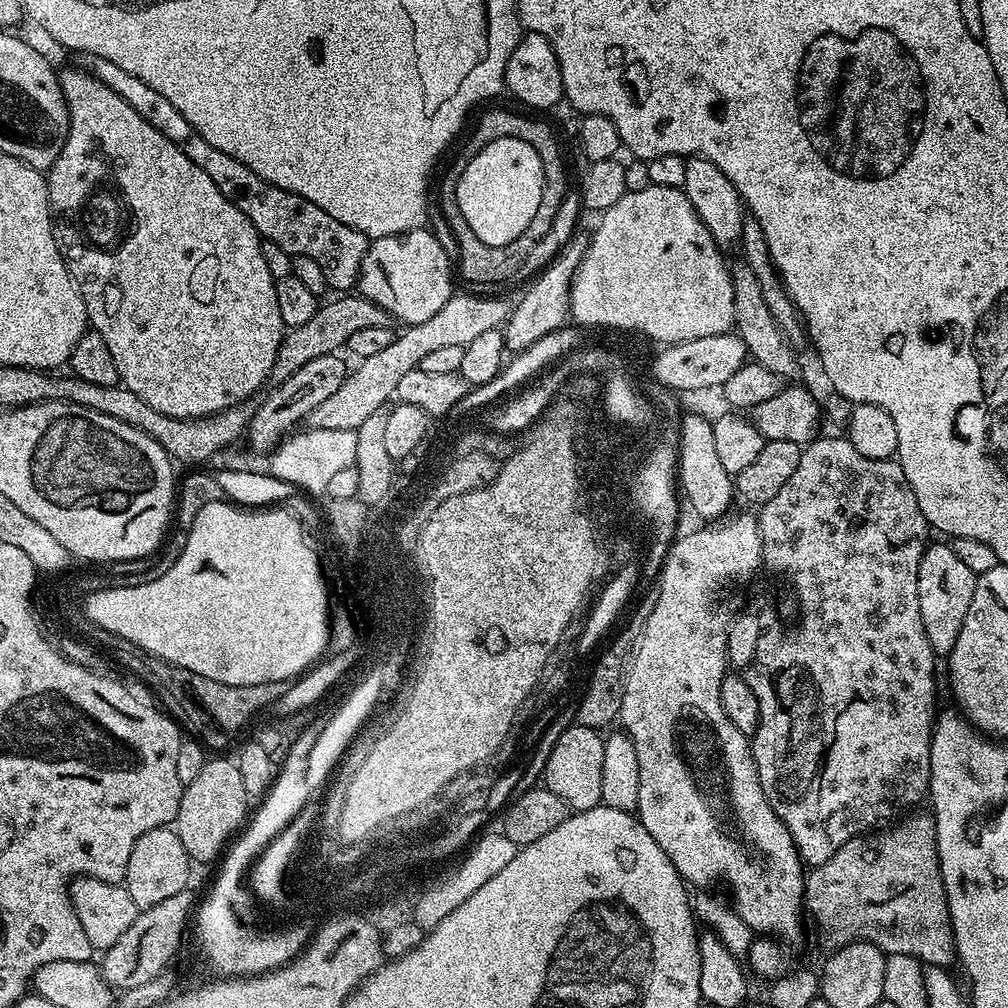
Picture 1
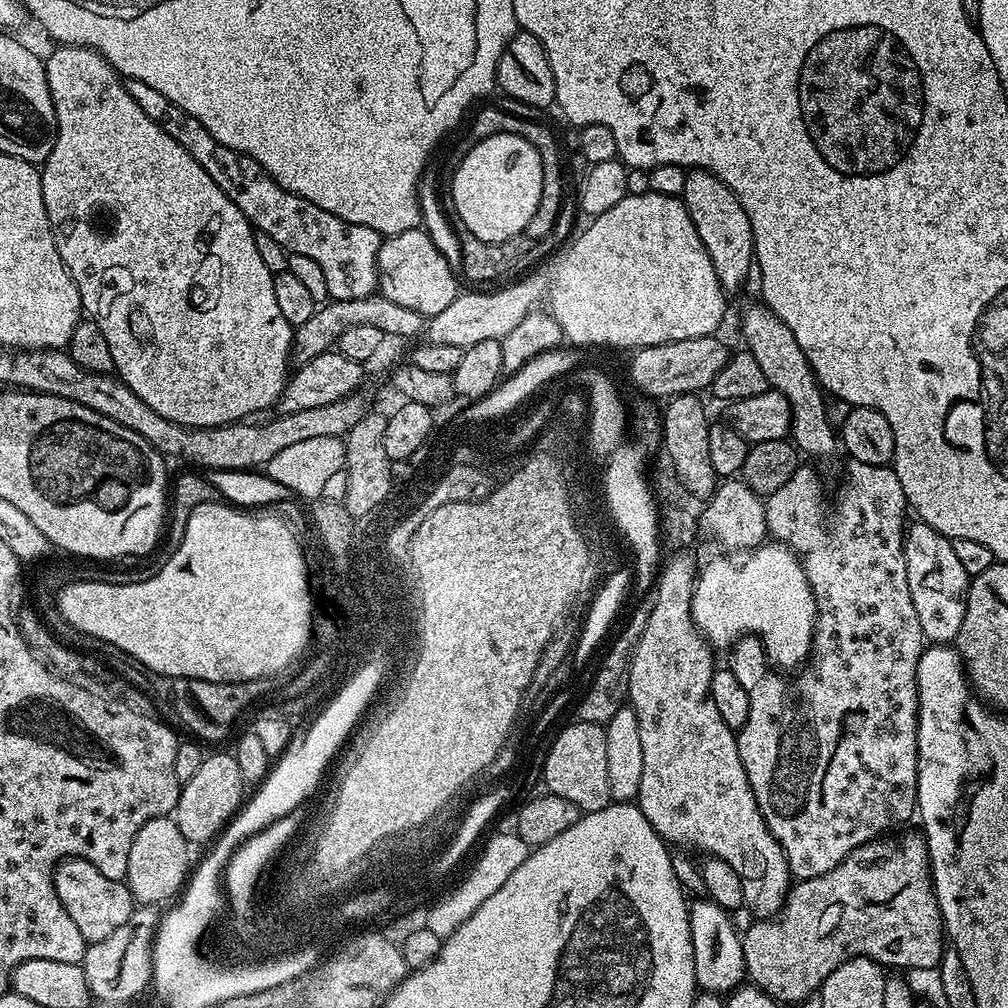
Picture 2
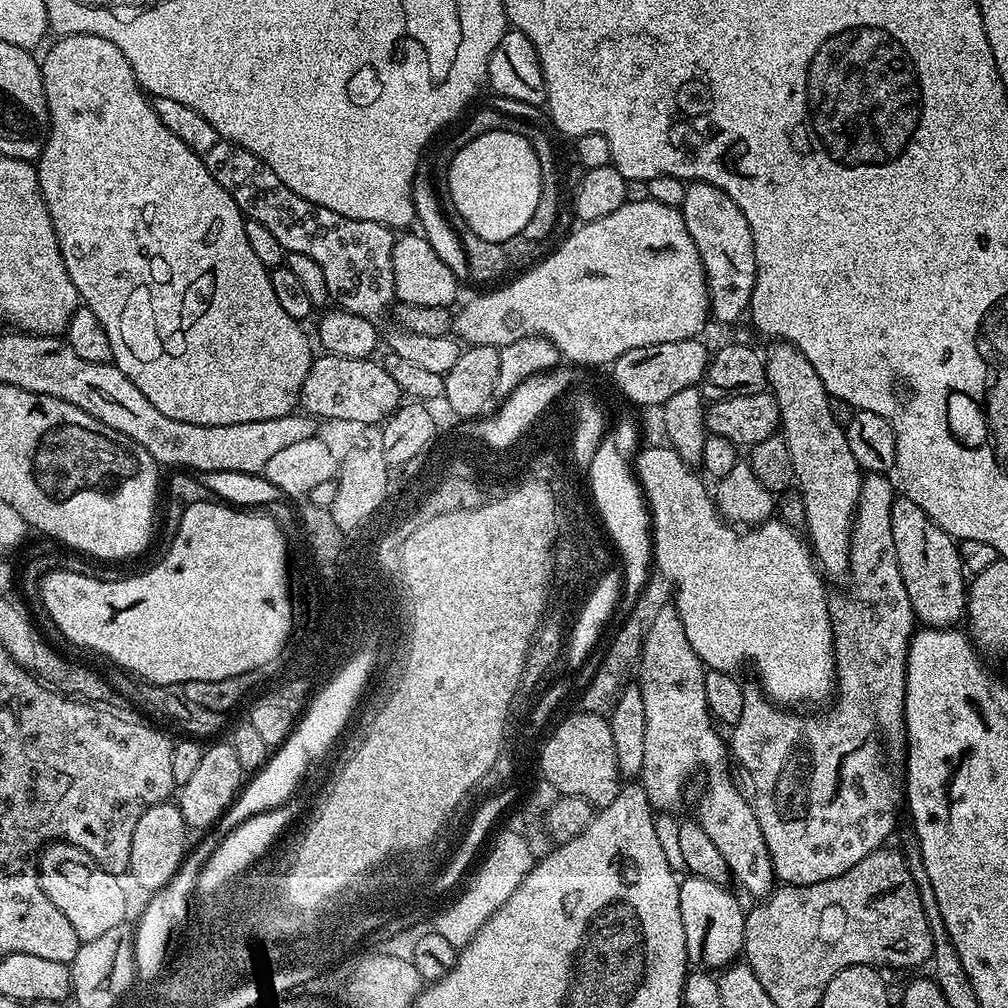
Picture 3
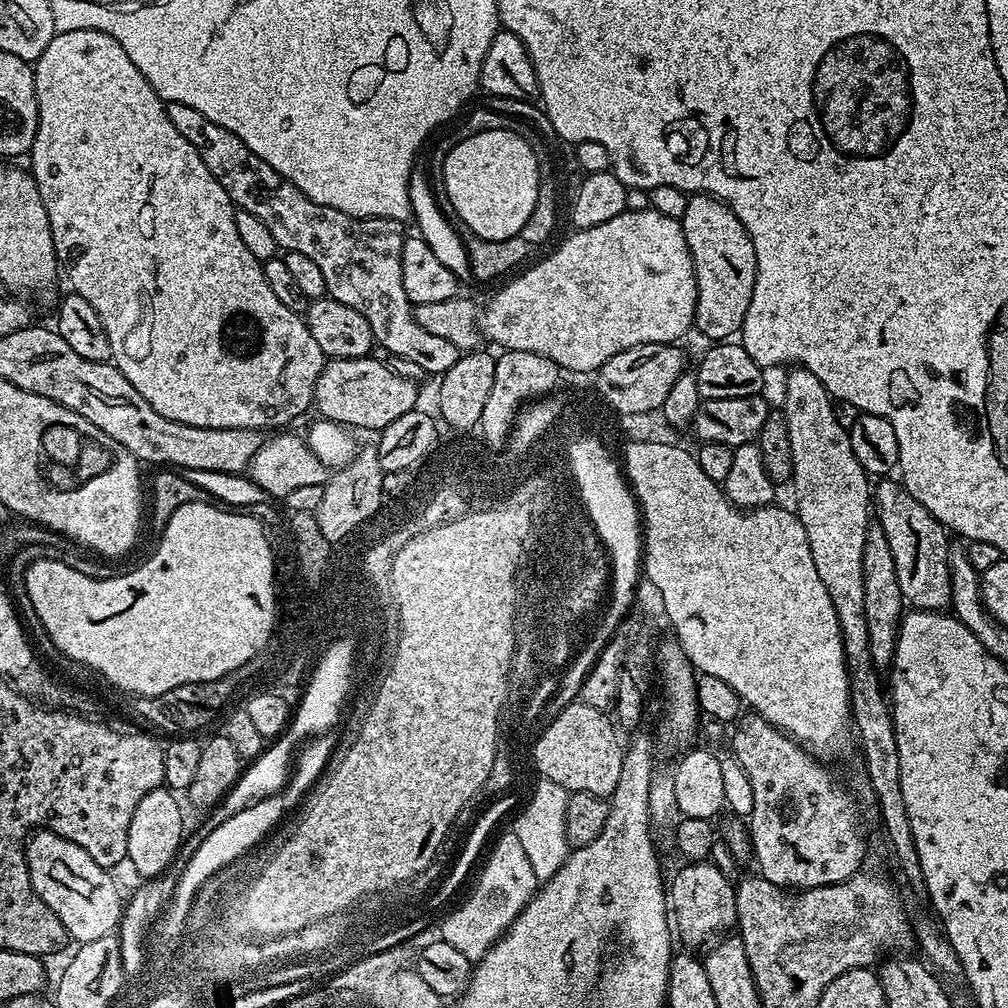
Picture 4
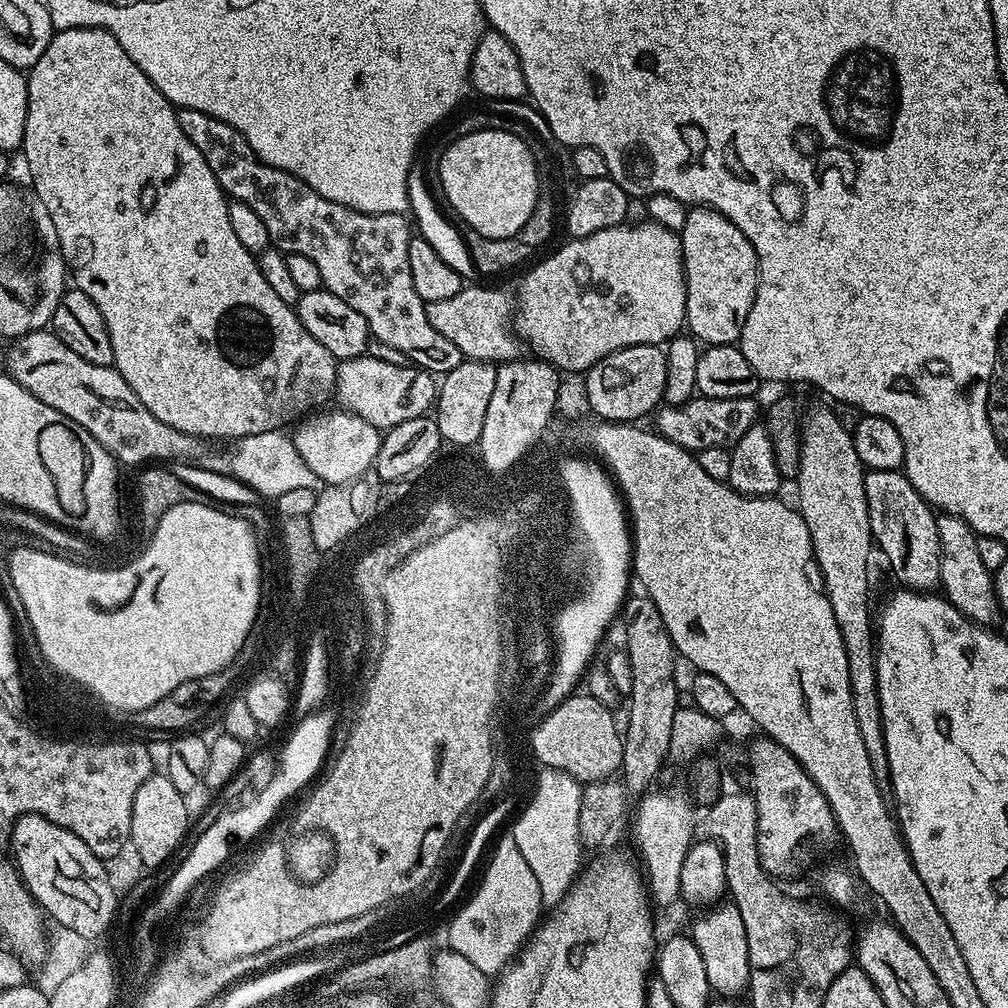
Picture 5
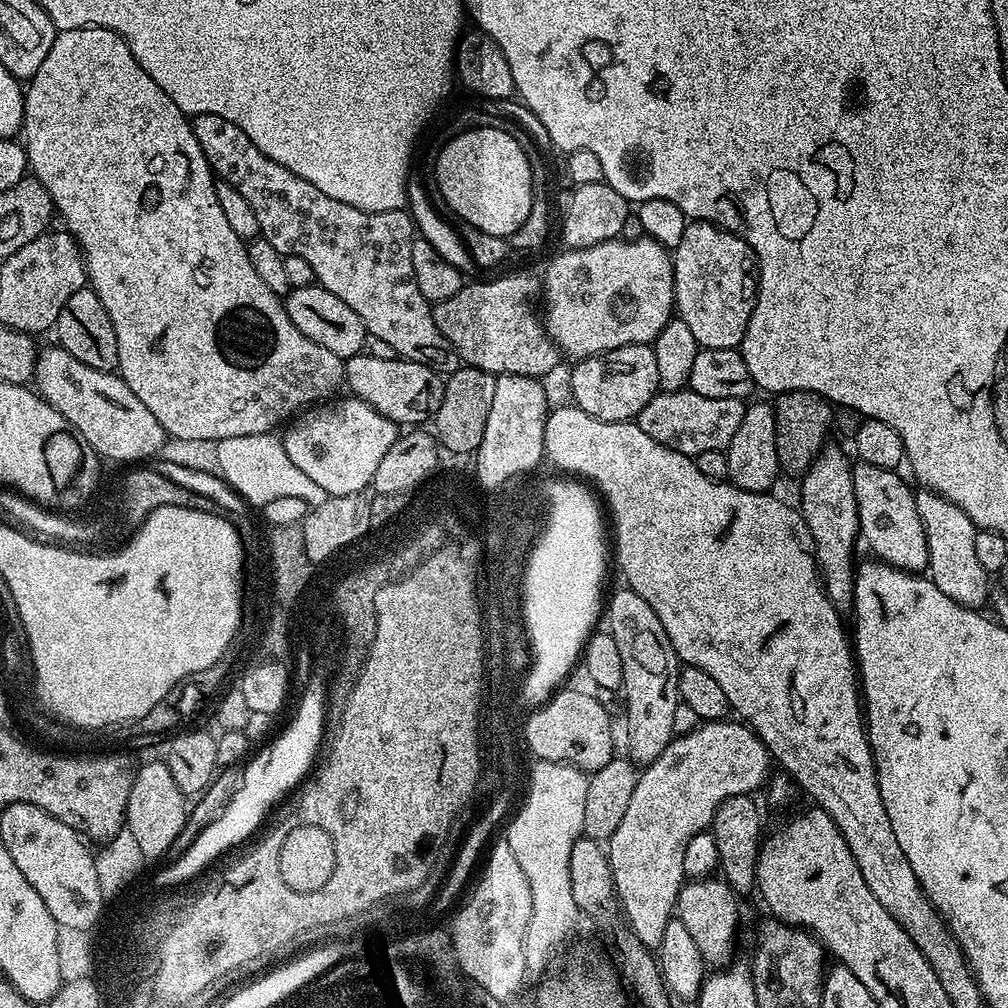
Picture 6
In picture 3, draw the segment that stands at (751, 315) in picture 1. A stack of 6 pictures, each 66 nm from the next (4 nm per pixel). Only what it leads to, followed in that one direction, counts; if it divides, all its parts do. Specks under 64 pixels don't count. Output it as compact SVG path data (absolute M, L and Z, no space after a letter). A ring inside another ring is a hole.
M776 342L766 352L764 365L768 388L778 402L780 432L790 450L795 487L804 504L806 540L823 575L847 577L850 572L852 520L860 497L862 470L850 450L842 426L830 414L830 397L818 370L810 366L810 358L793 344Z

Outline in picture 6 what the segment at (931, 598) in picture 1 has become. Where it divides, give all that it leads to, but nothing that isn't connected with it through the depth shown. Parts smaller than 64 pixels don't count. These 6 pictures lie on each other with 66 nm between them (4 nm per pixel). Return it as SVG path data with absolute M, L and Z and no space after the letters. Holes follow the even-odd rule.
M863 462L853 463L854 498L858 502L860 536L872 547L871 555L883 563L901 568L903 572L920 574L928 566L926 530L918 514L916 492L900 477L899 471L870 466Z

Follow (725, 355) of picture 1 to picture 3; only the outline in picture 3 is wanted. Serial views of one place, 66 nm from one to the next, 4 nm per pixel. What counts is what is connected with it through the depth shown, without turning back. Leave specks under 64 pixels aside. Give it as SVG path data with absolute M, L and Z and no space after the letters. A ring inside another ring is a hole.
M693 338L678 342L662 342L654 346L638 346L622 354L610 368L617 390L632 404L662 406L666 398L678 394L678 390L697 387L703 381L710 359L710 348L702 341L703 339Z

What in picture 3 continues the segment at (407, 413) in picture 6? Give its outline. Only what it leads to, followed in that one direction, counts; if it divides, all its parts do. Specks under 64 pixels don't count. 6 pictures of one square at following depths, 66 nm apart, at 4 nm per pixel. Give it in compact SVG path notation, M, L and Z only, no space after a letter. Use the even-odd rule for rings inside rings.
M320 354L313 359L306 374L306 382L302 382L299 407L307 415L321 421L349 420L353 426L361 426L379 425L387 420L401 403L401 390L383 363L372 358L359 360Z

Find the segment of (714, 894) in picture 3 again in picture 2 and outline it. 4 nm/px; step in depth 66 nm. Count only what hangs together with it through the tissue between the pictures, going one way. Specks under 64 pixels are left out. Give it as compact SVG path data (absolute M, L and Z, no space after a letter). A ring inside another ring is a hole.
M709 898L691 901L690 942L694 942L694 974L700 992L727 994L746 980L746 958L742 954L742 936L733 924L730 912Z

